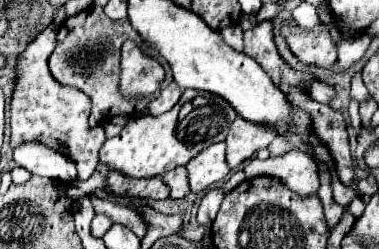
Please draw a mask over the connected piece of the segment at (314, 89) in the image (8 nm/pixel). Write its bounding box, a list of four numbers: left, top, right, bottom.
[309,81,335,105]

